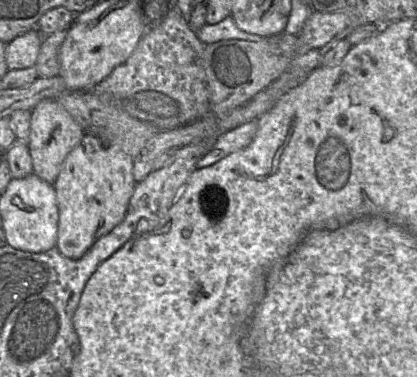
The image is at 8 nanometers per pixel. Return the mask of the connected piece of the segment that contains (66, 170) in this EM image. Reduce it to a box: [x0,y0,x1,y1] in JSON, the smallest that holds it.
[53,134,136,259]

